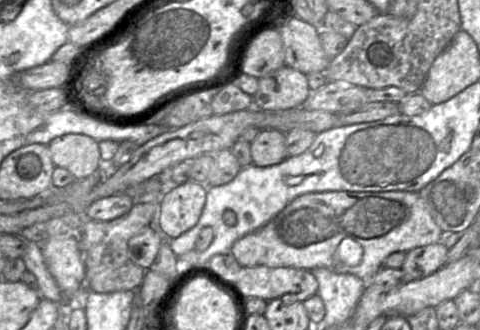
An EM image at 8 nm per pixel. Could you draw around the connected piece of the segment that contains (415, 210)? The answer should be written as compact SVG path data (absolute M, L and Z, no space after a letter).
M327 191L306 193L295 198L263 228L237 240L230 253L242 267L290 267L305 270L326 268L336 273L353 274L370 282L392 253L406 253L442 241L442 238L442 230L418 192Z

